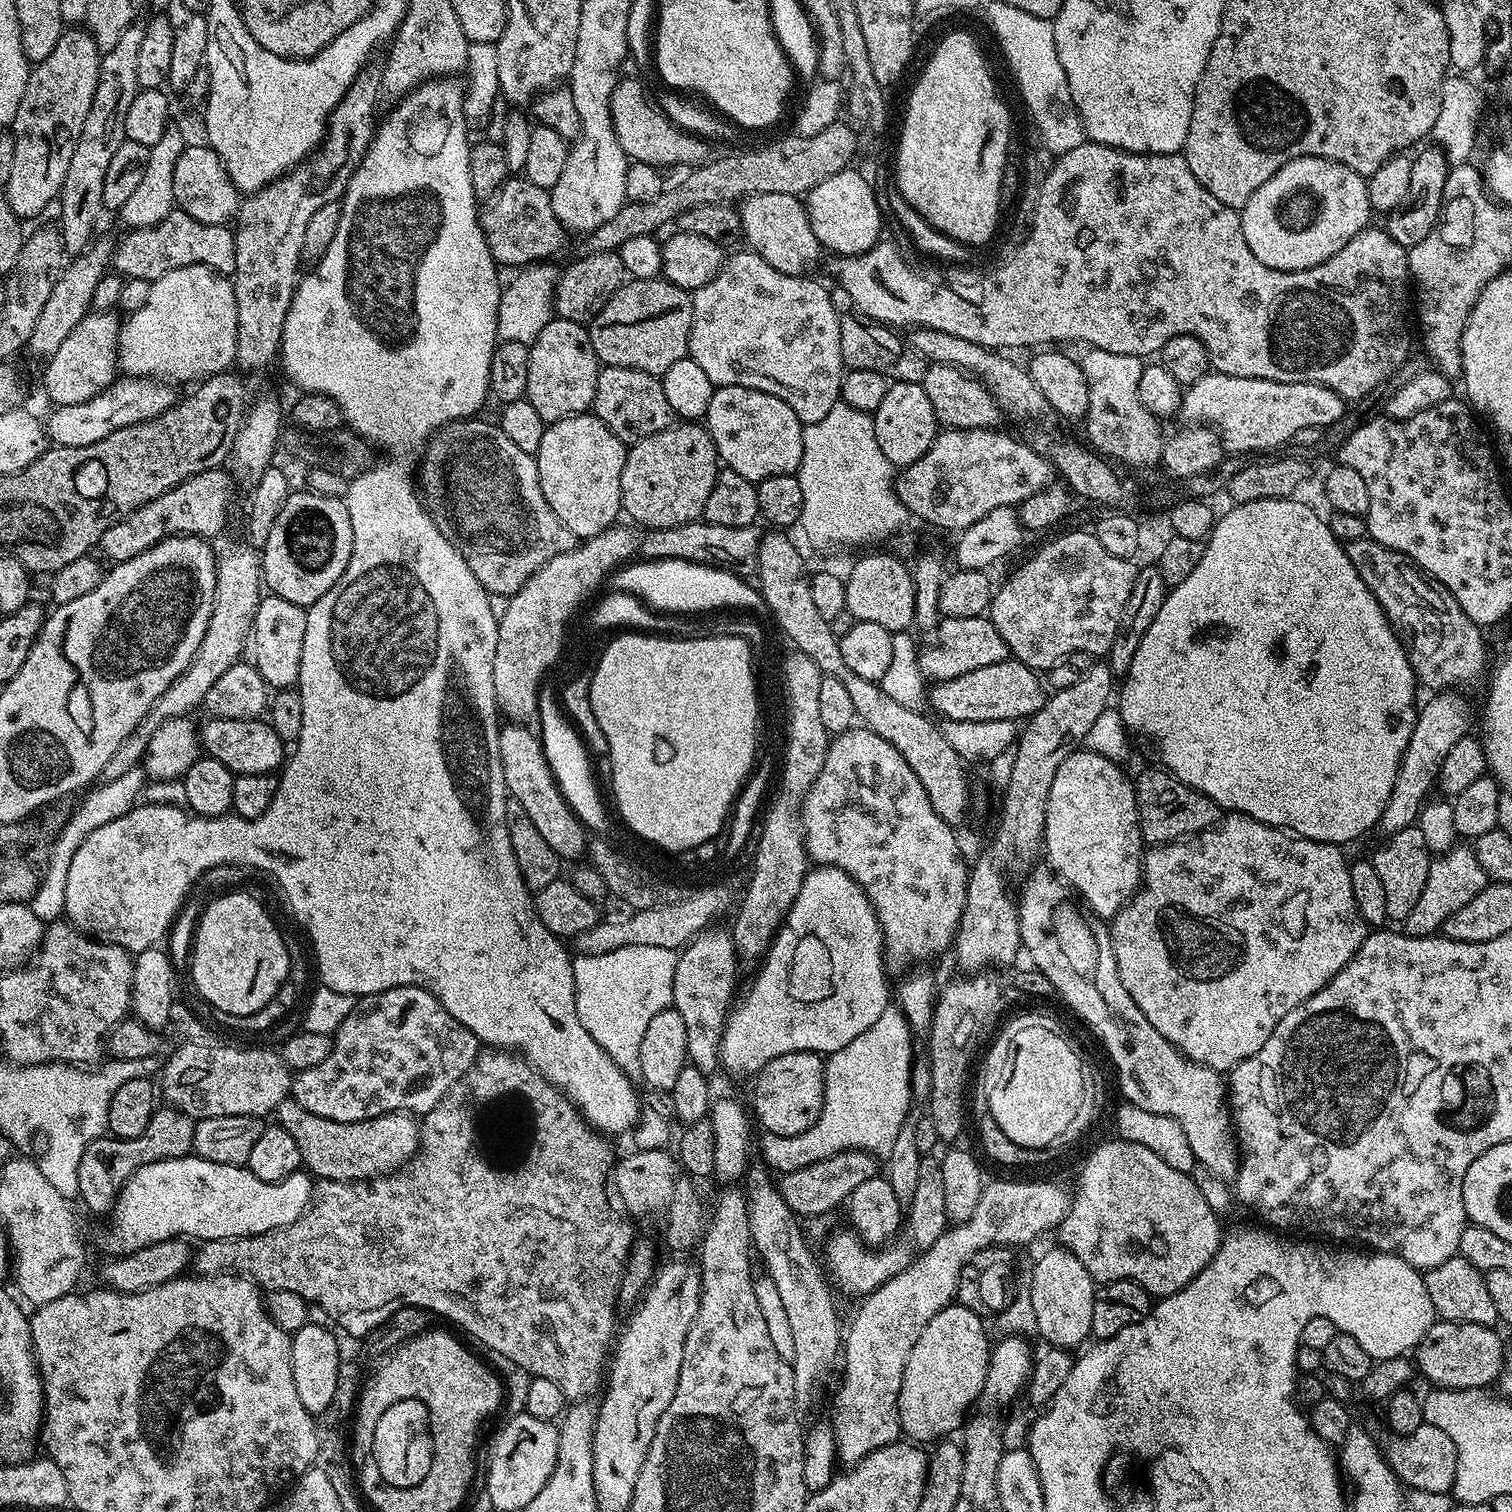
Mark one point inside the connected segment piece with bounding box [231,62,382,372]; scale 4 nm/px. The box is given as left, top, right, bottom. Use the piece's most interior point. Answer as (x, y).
(269, 227)

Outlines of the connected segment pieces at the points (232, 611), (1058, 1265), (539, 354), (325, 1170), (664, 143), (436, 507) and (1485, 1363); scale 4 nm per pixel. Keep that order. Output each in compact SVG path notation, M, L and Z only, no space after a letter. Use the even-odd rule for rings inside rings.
M252 550L236 552L219 561L216 576L216 593L214 594L214 606L212 617L208 623L206 634L190 662L190 666L166 689L150 706L150 710L138 722L138 726L114 750L114 758L106 762L102 773L105 781L122 777L127 771L135 769L143 761L144 752L148 749L150 738L158 726L162 726L167 720L175 716L184 716L195 704L201 705L210 686L230 670L241 659L240 651L245 651L246 635L249 633L252 619L256 617L256 611L260 605L262 595L262 564L257 553Z
M1055 1246L1044 1252L1030 1270L1030 1301L1033 1303L1034 1328L1040 1331L1039 1339L1045 1344L1076 1350L1076 1347L1092 1336L1090 1318L1094 1315L1097 1281L1063 1246Z
M553 318L528 349L526 399L546 422L579 416L592 407L601 363L596 359L585 325Z
M294 1099L283 1100L274 1113L275 1123L298 1142L300 1163L321 1180L368 1180L403 1165L417 1151L418 1124L411 1115L388 1112L378 1118L358 1122L334 1122L310 1114ZM413 1120L413 1121L412 1121Z
M624 78L617 84L612 95L612 121L624 155L661 170L676 168L679 164L699 166L705 163L710 156L709 141L681 128L663 107L657 107L652 105L647 90L638 81Z
M480 419L454 420L433 435L431 446L422 452L422 496L438 530L452 541L462 558L466 558L466 566L470 566L474 578L478 578L493 597L507 598L514 595L543 564L550 562L550 558L573 547L574 537L566 526L562 526L558 514L550 510L546 494L542 494L535 455L518 450L500 427ZM440 455L444 455L444 469L440 476L436 476L436 456Z
M1435 1321L1430 1331L1416 1348L1416 1365L1437 1387L1472 1389L1489 1387L1495 1383L1505 1362L1506 1344L1503 1343L1496 1328L1478 1323L1454 1323Z

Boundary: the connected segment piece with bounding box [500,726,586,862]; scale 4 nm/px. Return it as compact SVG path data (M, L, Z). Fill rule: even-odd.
M504 726L500 730L502 774L506 778L509 797L526 809L538 834L542 834L543 840L550 845L550 850L554 850L561 861L576 860L586 852L586 829L556 784L556 778L544 757L541 737L530 729L528 726Z

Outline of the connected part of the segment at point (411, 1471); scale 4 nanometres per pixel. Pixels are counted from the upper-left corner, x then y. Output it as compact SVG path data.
M396 1400L378 1418L372 1439L372 1457L378 1462L381 1478L395 1488L409 1488L426 1478L432 1461L432 1431L428 1429L428 1407L420 1400Z

